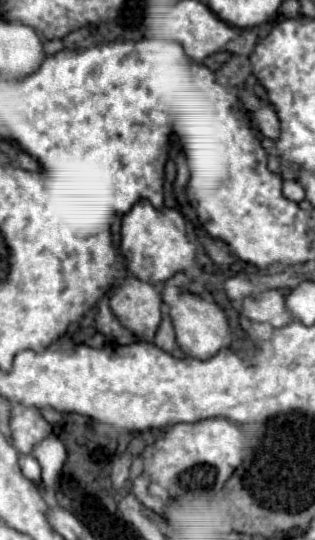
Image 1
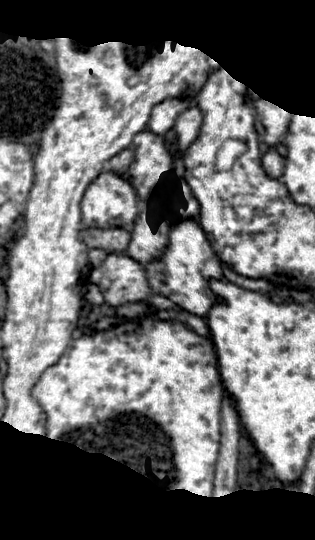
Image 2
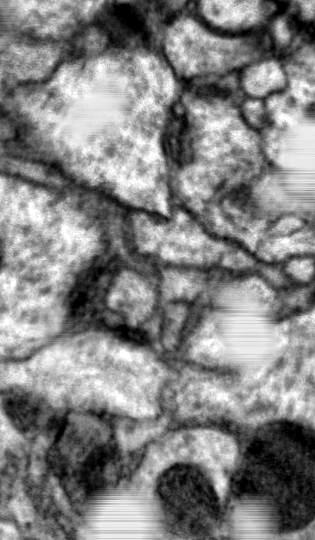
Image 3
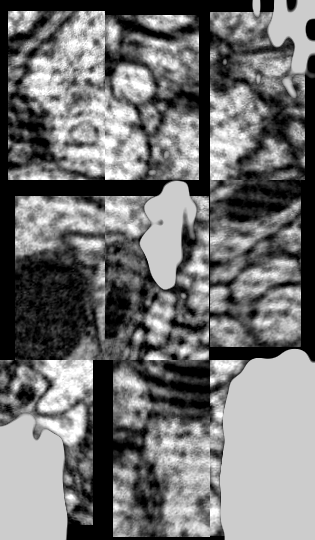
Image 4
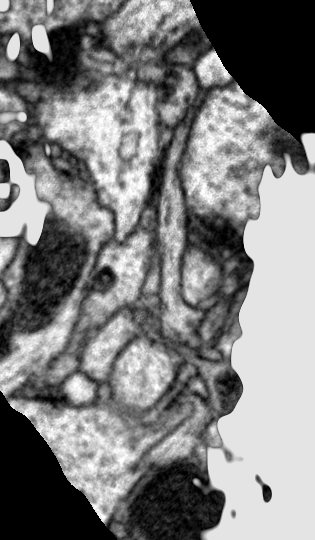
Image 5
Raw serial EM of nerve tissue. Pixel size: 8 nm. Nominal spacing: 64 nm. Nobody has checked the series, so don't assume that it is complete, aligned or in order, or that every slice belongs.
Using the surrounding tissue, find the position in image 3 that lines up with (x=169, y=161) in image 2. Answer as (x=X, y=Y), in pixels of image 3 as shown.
(x=263, y=277)

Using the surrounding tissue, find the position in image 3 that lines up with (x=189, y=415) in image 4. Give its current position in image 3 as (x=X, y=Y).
(x=133, y=57)

